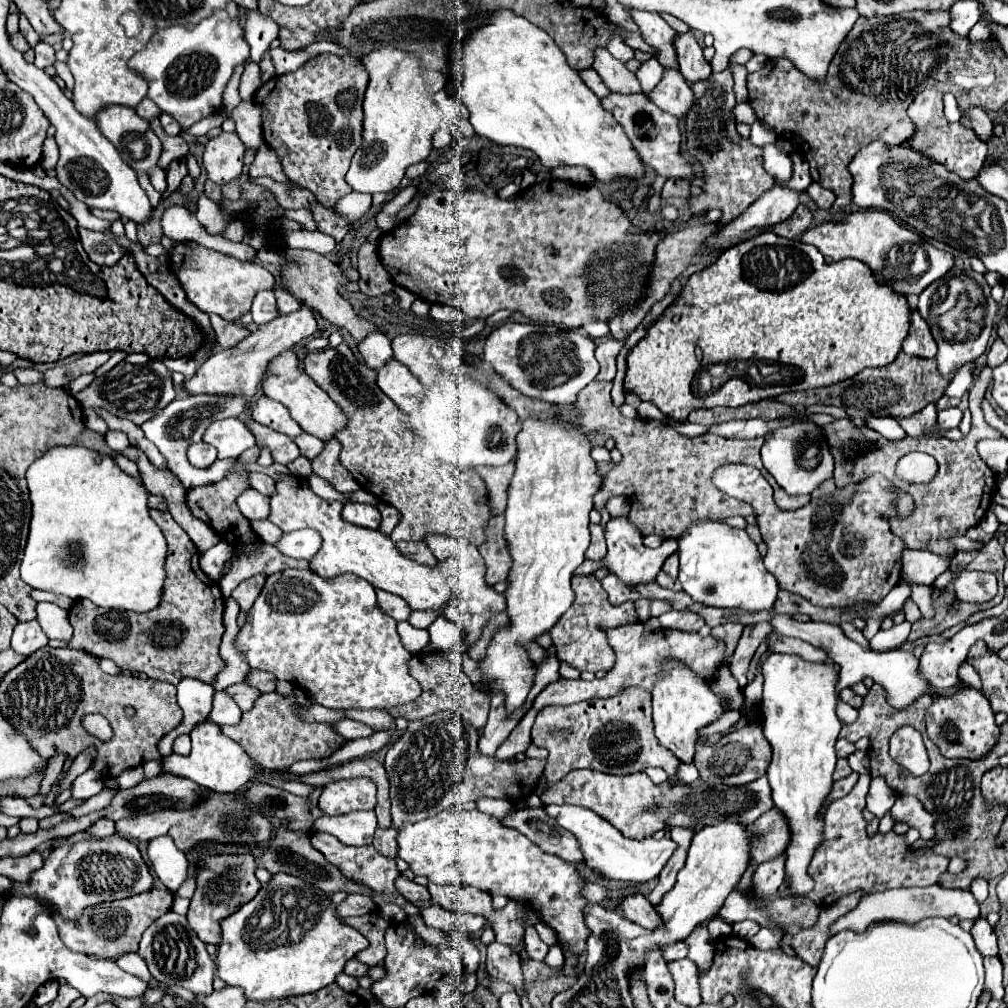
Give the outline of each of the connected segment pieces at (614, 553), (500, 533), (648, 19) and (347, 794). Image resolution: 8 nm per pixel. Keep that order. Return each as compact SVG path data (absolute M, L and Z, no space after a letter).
M616 517L610 519L605 527L605 538L608 543L608 555L602 561L584 561L578 569L576 575L590 575L592 571L596 571L598 567L608 569L610 573L616 573L624 583L628 585L638 585L638 583L650 583L656 579L658 571L662 569L664 561L678 551L678 539L666 539L662 541L660 549L648 549L642 545L642 533L638 531L638 527L628 521L628 517Z
M492 517L488 521L486 537L488 541L478 551L486 563L486 582L494 585L506 580L512 566L508 543L504 539L504 517Z
M630 11L632 19L638 23L644 41L656 49L658 63L664 69L678 69L676 49L674 49L674 35L676 31L658 15L650 11Z
M368 777L330 783L322 789L318 805L326 811L326 815L372 811L376 807L376 783Z

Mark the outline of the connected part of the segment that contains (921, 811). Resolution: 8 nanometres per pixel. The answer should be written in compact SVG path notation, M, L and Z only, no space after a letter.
M898 797L892 807L892 815L896 817L896 821L904 821L910 827L916 827L922 839L934 839L934 817L924 809L924 805L916 797Z

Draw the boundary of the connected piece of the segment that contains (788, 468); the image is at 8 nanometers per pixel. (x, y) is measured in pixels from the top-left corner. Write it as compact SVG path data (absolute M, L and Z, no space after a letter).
M796 421L788 427L780 427L774 429L770 433L766 433L764 445L762 445L762 463L768 469L768 473L776 479L776 483L788 491L790 495L808 495L812 493L824 479L832 477L834 471L834 457L826 445L824 439L816 439L818 443L818 455L814 459L804 459L804 453L800 453L798 443L808 435L808 433L824 433L820 425L810 423L810 421Z

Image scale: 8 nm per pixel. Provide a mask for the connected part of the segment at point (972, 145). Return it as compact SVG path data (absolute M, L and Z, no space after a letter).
M934 89L920 91L914 97L912 105L908 107L908 115L918 127L918 135L914 135L908 141L914 149L920 149L924 155L930 155L930 159L938 159L938 163L946 165L950 171L954 171L956 175L960 175L966 181L974 179L978 175L978 171L984 167L984 163L988 159L988 147L986 147L986 143L982 143L976 137L976 133L972 129L966 129L960 123L946 121L942 93L934 91Z

